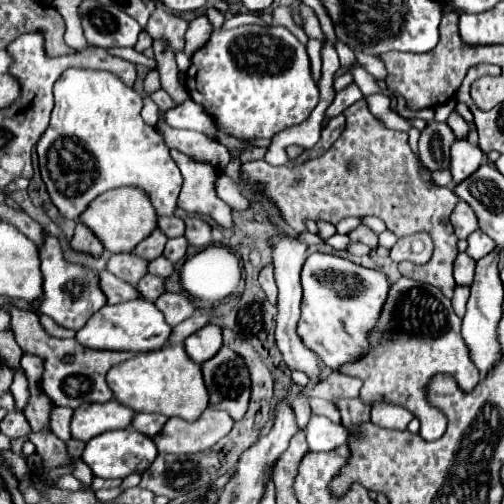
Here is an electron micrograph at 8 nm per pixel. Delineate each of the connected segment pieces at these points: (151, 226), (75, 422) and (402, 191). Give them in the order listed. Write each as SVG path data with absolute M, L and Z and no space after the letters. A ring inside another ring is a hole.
M131 186L115 188L95 198L95 202L91 202L91 206L79 216L79 222L85 224L111 254L131 252L143 238L147 238L157 228L157 218L151 202L147 202L147 196L141 190L135 190Z
M109 400L105 404L83 404L73 412L71 438L87 442L103 432L127 428L133 416L135 412L117 400Z
M364 98L349 106L343 114L347 118L345 130L323 156L307 160L295 168L275 168L265 160L243 164L241 194L259 208L263 206L263 200L271 202L281 212L283 222L295 232L305 232L305 218L337 224L347 216L377 216L397 238L427 232L433 240L431 260L423 266L399 262L399 272L401 276L427 282L451 298L455 288L453 260L457 254L457 238L451 230L449 214L459 198L447 186L433 184L425 166L411 150L407 132L387 130L381 121L372 116Z

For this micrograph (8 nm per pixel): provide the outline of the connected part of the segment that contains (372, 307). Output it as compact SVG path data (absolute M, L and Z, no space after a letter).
M309 254L301 270L303 302L297 334L331 370L341 364L361 358L367 352L367 330L379 318L379 310L387 298L389 282L377 270L353 264L347 258L333 254Z

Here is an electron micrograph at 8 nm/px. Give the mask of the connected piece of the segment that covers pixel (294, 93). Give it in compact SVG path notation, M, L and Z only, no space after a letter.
M249 24L233 30L215 30L211 40L191 56L191 66L185 72L185 86L197 104L215 120L219 132L239 140L273 138L277 132L295 126L309 118L319 102L319 88L311 78L311 66L305 46L283 26Z

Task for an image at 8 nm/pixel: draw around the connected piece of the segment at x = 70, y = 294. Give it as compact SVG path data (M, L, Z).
M45 236L45 244L41 248L41 274L43 274L43 302L39 306L41 314L51 316L59 326L79 330L95 310L105 304L103 292L97 284L97 274L85 270L83 266L69 264L63 260L57 238Z

